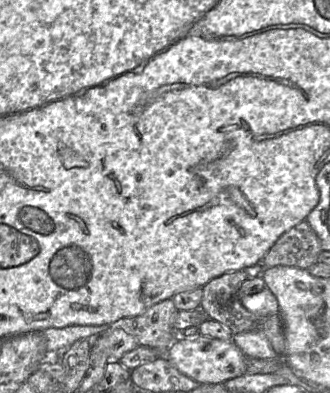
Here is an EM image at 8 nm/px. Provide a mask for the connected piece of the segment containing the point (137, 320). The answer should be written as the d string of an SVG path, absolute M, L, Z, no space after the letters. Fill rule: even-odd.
M165 299L155 303L144 313L123 318L114 325L123 327L135 336L139 344L163 352L177 339L172 326L172 317L176 311L173 300Z

